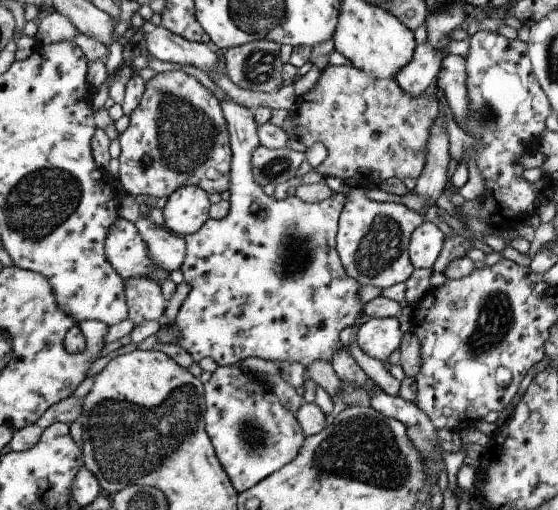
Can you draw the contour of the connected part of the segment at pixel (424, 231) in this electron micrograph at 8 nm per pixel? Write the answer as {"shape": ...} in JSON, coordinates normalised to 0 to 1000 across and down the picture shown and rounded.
{"shape":[[[756,435],[733,473],[733,502],[744,527],[774,527],[792,492],[797,463],[776,435]]]}

